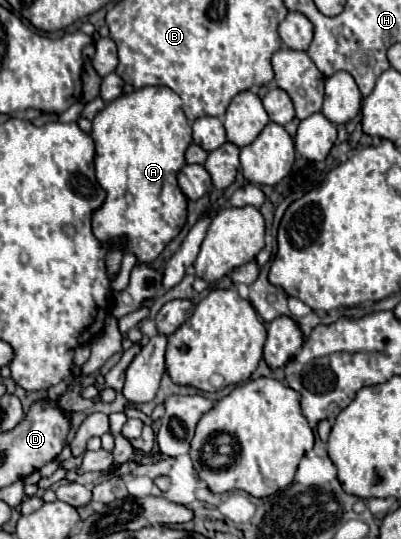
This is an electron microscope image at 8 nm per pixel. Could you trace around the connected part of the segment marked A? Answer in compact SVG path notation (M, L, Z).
M143 87L143 89L137 89L129 95L121 95L117 97L115 101L107 103L105 109L101 113L97 113L97 117L93 119L93 129L91 129L91 137L95 141L95 171L97 171L97 181L99 185L107 191L107 199L103 203L103 207L99 211L95 211L93 215L93 233L99 241L113 241L113 249L117 247L115 241L119 235L127 235L127 245L125 245L125 251L133 251L137 255L139 261L145 261L145 263L153 263L161 251L167 247L169 241L173 241L177 237L177 233L181 231L183 223L185 223L185 217L187 217L187 197L181 193L179 185L177 185L177 173L181 171L181 167L185 165L185 151L187 147L193 143L191 139L191 125L183 113L183 103L181 103L181 97L177 93L173 93L169 87Z

